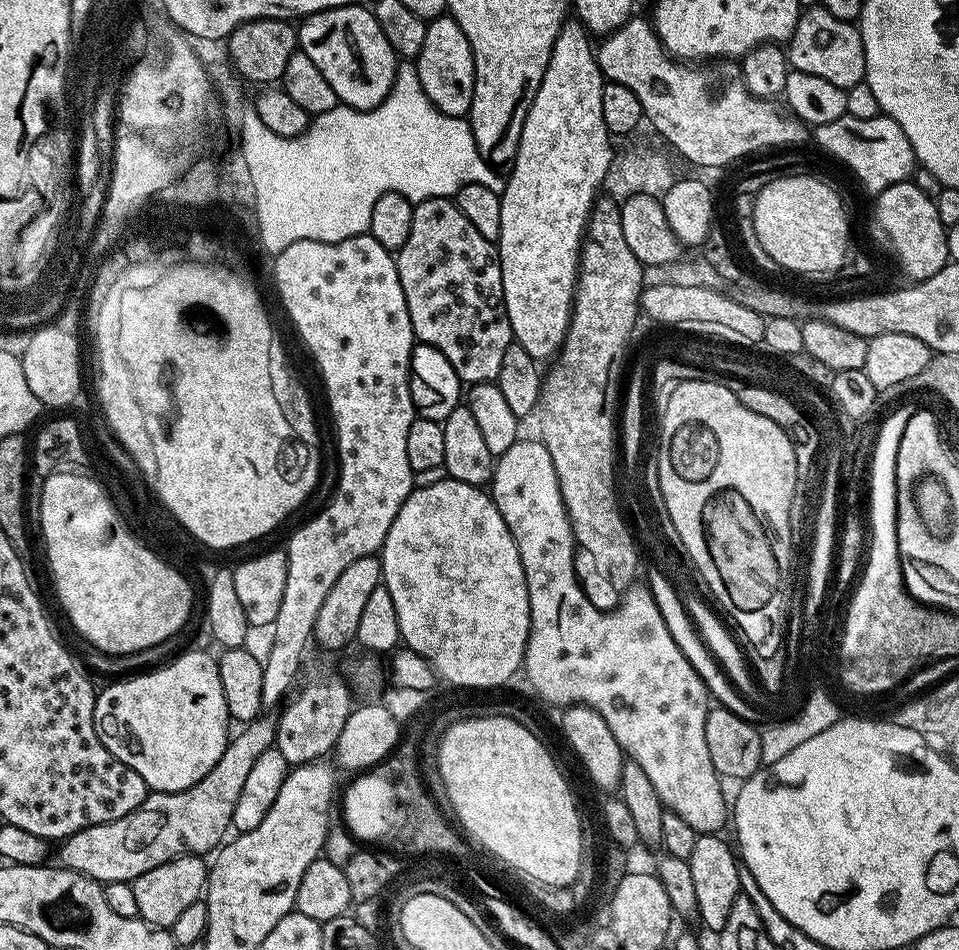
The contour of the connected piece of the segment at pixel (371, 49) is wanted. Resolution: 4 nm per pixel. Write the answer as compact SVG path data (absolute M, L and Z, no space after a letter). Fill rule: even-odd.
M349 2L346 6L303 17L298 24L298 48L306 54L306 58L310 58L310 62L314 62L314 66L318 66L318 70L322 70L326 82L330 82L337 101L343 107L368 112L382 103L394 86L398 57L390 42L386 42L386 34L382 34L382 26L378 26L376 13L371 7L363 8L356 2Z

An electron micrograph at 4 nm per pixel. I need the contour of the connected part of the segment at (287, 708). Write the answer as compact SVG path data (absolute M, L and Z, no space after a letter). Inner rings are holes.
M312 676L302 684L299 685L300 693L298 688L295 695L283 705L284 713L276 720L274 746L282 758L286 758L289 766L323 761L327 757L324 755L327 752L329 755L335 749L338 734L342 734L342 726L346 726L346 718L350 718L354 707L352 692L340 676Z

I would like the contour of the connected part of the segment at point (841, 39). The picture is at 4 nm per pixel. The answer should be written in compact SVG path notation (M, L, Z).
M822 6L801 11L792 39L787 41L786 55L795 71L826 78L826 82L834 82L839 88L865 83L866 58L859 27L855 23L842 22L842 18L834 18L834 14Z

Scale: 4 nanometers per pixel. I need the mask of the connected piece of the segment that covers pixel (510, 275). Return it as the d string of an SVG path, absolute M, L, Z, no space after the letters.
M568 18L561 24L558 30L558 38L554 38L554 46L550 50L550 62L546 62L546 74L542 74L542 82L534 94L534 102L526 114L526 122L522 126L522 134L518 142L518 150L510 165L504 181L504 190L500 193L500 205L502 206L502 230L498 241L498 251L500 254L500 269L502 270L502 294L506 302L506 314L510 318L512 327L512 338L515 343L530 354L538 362L548 362L559 352L570 326L572 317L572 300L576 297L576 275L580 273L580 245L584 242L584 234L588 226L588 217L592 214L592 205L596 203L605 187L608 179L608 171L612 165L614 149L610 133L606 130L606 121L602 118L602 90L606 83L604 75L600 72L600 67L596 61L596 54L593 44L588 42L590 33L579 19Z

